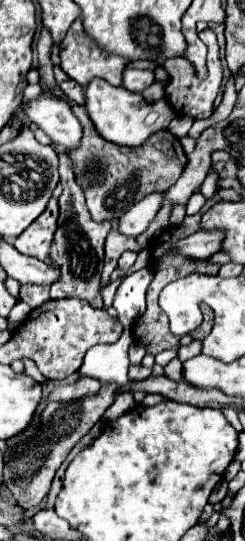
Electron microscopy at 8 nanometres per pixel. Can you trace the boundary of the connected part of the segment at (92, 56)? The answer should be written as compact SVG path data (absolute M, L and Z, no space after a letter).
M76 19L60 43L60 67L82 87L94 77L106 79L110 85L122 83L122 69L130 59L106 53L84 35L82 21Z

